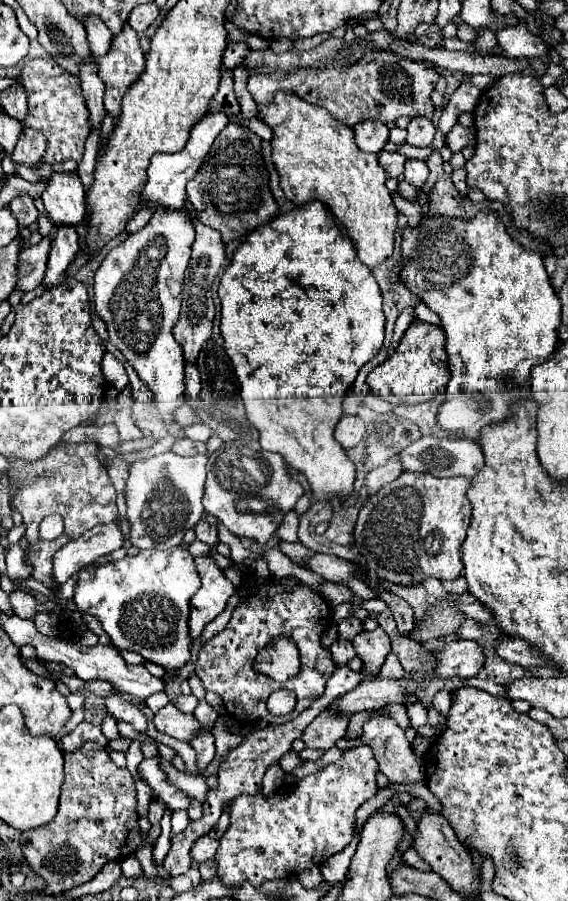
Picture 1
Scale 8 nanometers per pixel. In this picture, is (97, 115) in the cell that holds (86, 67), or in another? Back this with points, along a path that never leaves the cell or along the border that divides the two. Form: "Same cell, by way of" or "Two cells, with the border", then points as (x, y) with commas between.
Same cell, by way of (88, 78)

